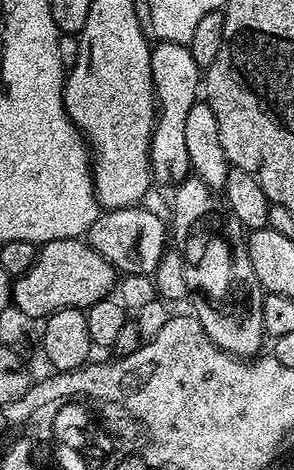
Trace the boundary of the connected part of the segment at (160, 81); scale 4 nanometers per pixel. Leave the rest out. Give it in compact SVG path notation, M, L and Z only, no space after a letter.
M159 41L150 50L152 65L152 79L155 99L157 102L157 116L154 124L153 136L150 139L150 162L154 172L167 173L175 182L180 183L190 176L190 153L187 151L187 137L184 130L187 127L187 115L198 102L201 89L201 68L198 66L192 53L192 48L184 43Z

